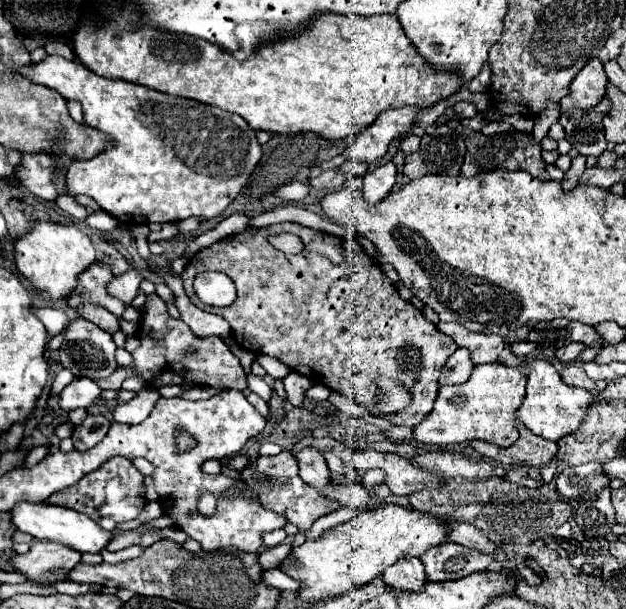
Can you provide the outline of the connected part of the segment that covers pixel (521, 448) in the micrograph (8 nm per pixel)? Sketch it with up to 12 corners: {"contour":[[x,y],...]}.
{"contour":[[517,420],[519,440],[509,448],[473,440],[471,446],[503,466],[549,464],[557,442],[537,438]]}

